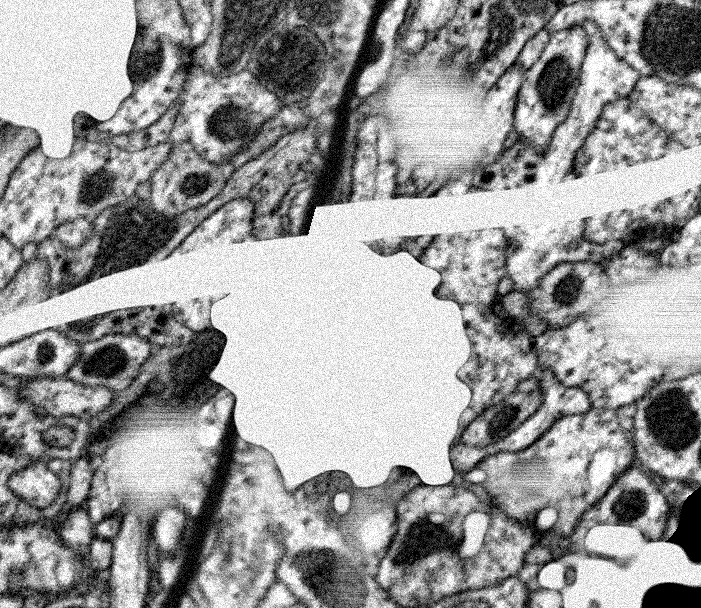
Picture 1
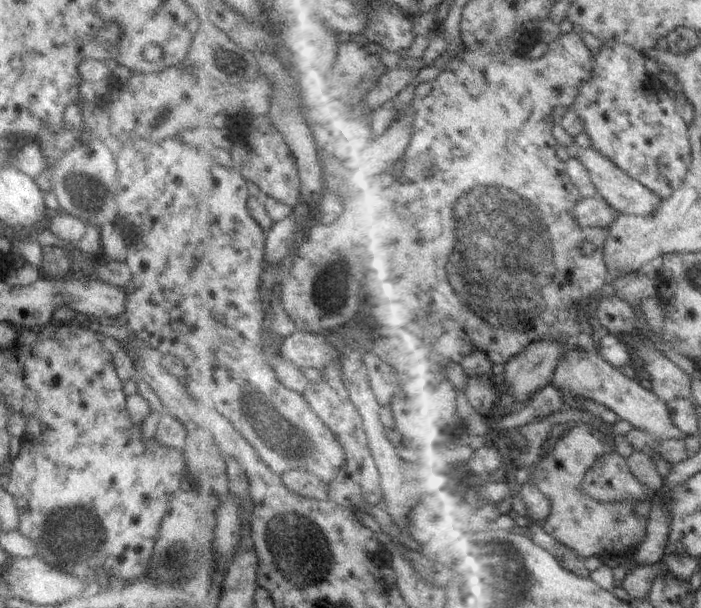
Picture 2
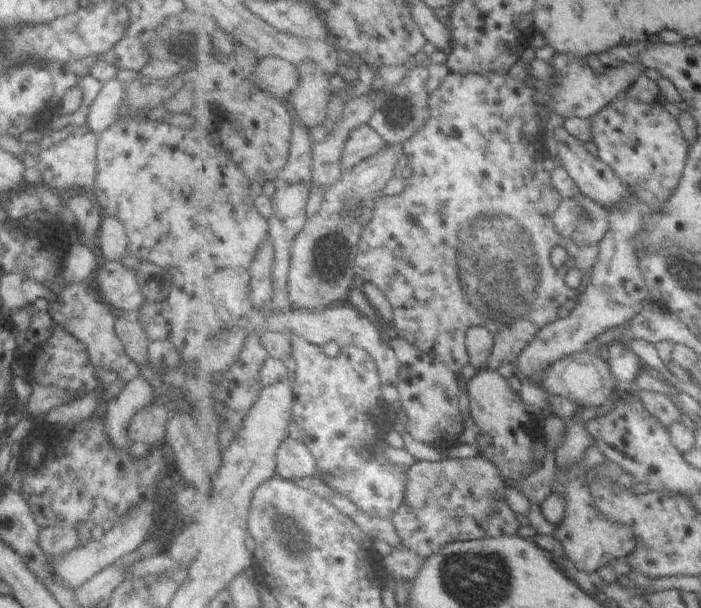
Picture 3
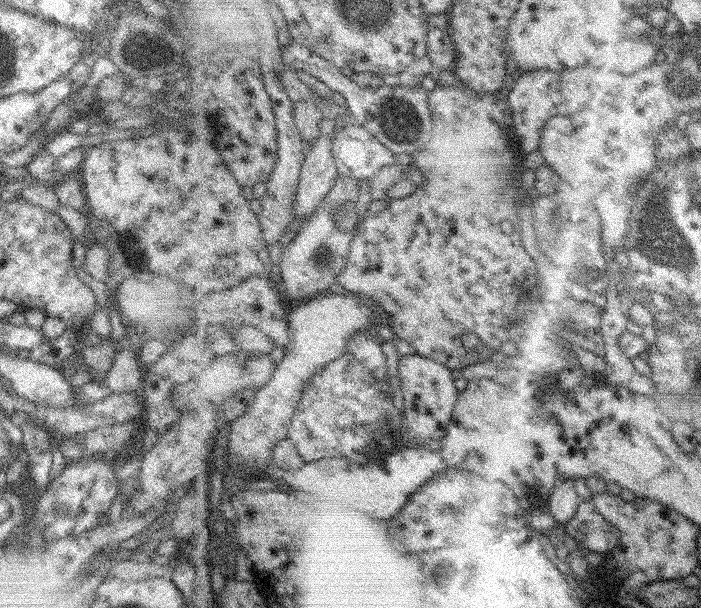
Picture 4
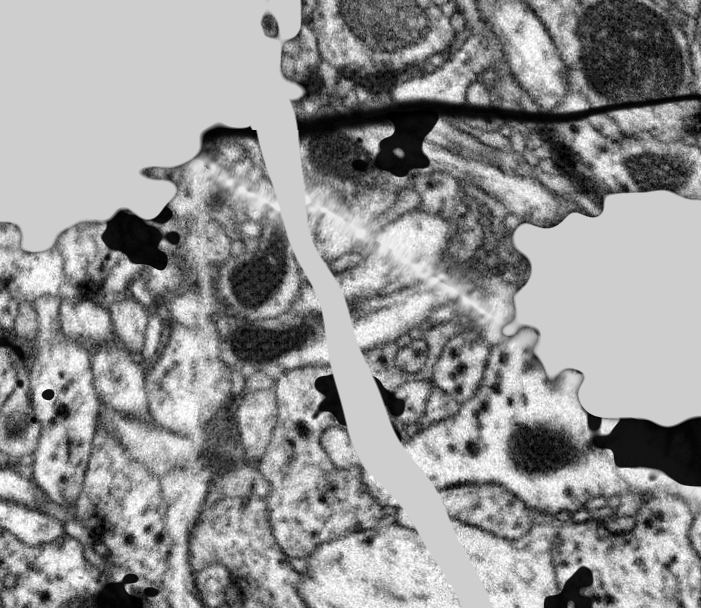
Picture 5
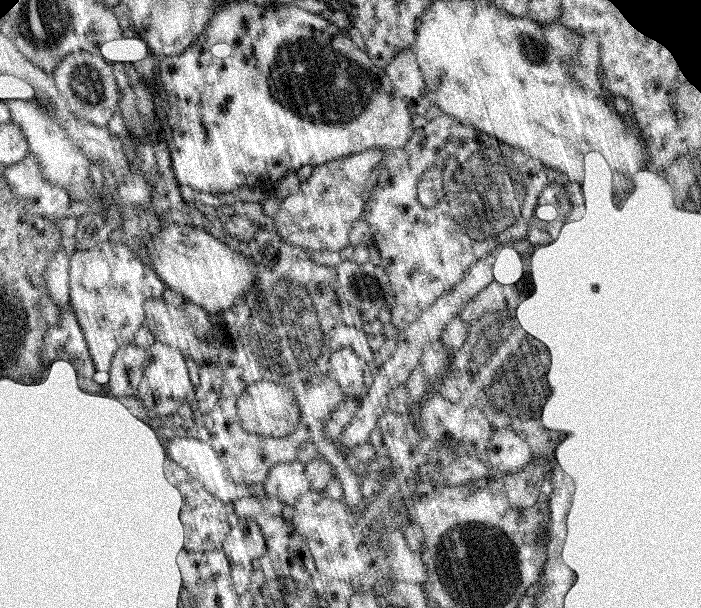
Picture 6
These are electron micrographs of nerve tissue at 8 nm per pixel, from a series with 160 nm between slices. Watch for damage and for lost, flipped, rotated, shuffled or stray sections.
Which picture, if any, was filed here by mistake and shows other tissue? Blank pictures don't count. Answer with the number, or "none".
1

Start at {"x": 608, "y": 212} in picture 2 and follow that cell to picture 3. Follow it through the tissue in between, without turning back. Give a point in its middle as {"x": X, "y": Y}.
{"x": 583, "y": 221}

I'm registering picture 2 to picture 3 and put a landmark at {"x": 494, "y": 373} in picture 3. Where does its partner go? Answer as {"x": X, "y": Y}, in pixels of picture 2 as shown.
{"x": 491, "y": 363}

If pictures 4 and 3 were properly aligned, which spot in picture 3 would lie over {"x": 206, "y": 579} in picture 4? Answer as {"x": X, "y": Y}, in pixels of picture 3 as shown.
{"x": 208, "y": 572}

